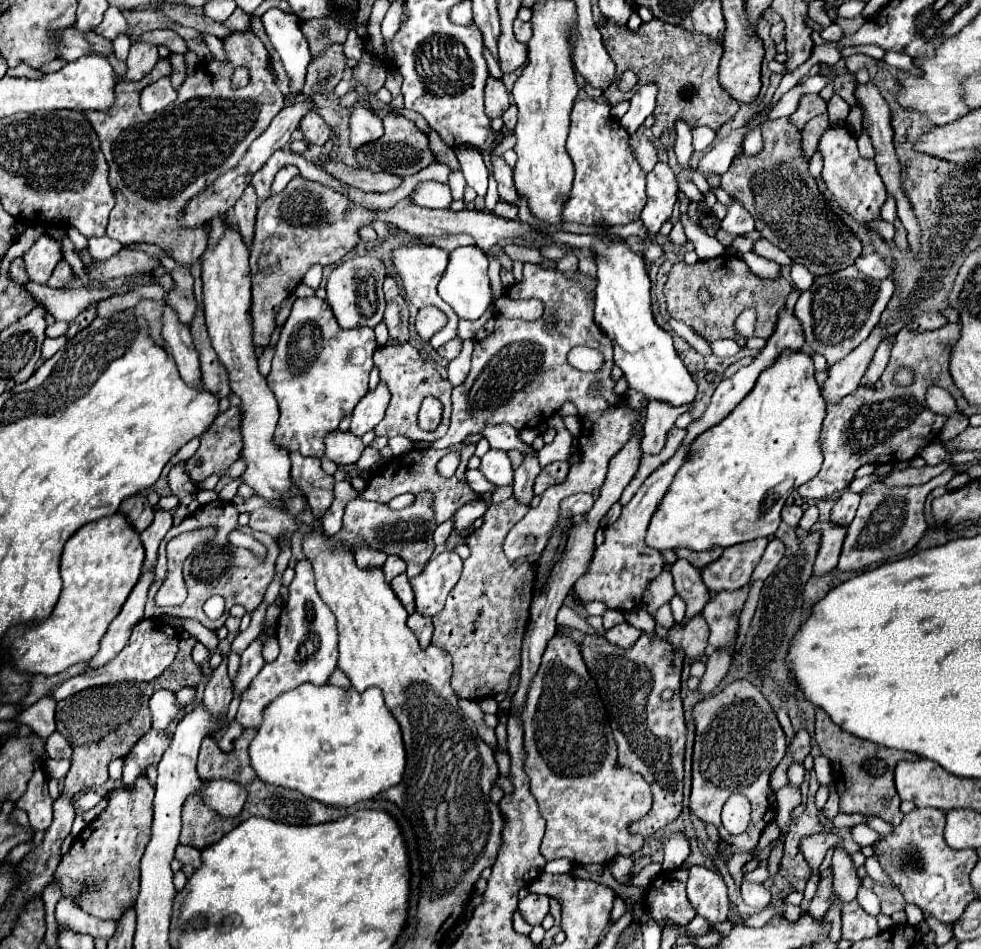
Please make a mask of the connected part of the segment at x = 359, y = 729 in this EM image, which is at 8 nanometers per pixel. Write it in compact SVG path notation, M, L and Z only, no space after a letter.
M303 684L287 694L281 694L279 700L275 700L271 704L271 710L265 710L265 716L263 716L263 726L259 726L257 730L257 736L253 738L251 746L249 746L249 756L251 756L251 766L255 768L257 776L267 782L267 784L277 784L277 786L283 786L283 788L291 788L291 790L299 790L301 794L317 800L317 802L323 802L327 806L335 806L335 808L347 808L347 806L353 806L357 802L365 802L365 800L373 800L377 794L381 794L383 790L389 790L391 786L397 786L401 780L403 780L403 774L405 774L405 746L403 746L403 738L401 738L401 730L399 730L399 724L395 722L393 714L387 710L387 706L383 704L383 696L381 696L381 690L371 686L367 688L363 694L355 692L355 690L343 690L343 688L337 688L337 686L311 686L311 684Z

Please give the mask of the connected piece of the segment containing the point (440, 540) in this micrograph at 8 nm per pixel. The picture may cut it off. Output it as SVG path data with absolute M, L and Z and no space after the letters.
M454 515L443 524L438 525L433 533L433 541L435 545L443 544L446 542L453 530L453 522Z

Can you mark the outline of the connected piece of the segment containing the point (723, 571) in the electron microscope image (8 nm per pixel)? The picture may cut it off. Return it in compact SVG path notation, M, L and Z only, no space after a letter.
M765 538L735 544L723 550L723 554L701 568L701 578L709 592L741 590L749 584L751 574L765 550Z

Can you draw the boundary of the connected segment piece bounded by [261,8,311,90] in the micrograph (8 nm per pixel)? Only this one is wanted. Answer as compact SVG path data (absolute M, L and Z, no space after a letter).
M271 8L261 16L261 22L273 48L279 52L287 74L291 76L291 88L299 90L305 82L305 70L311 62L307 40L299 30L299 18L295 18L291 12Z

